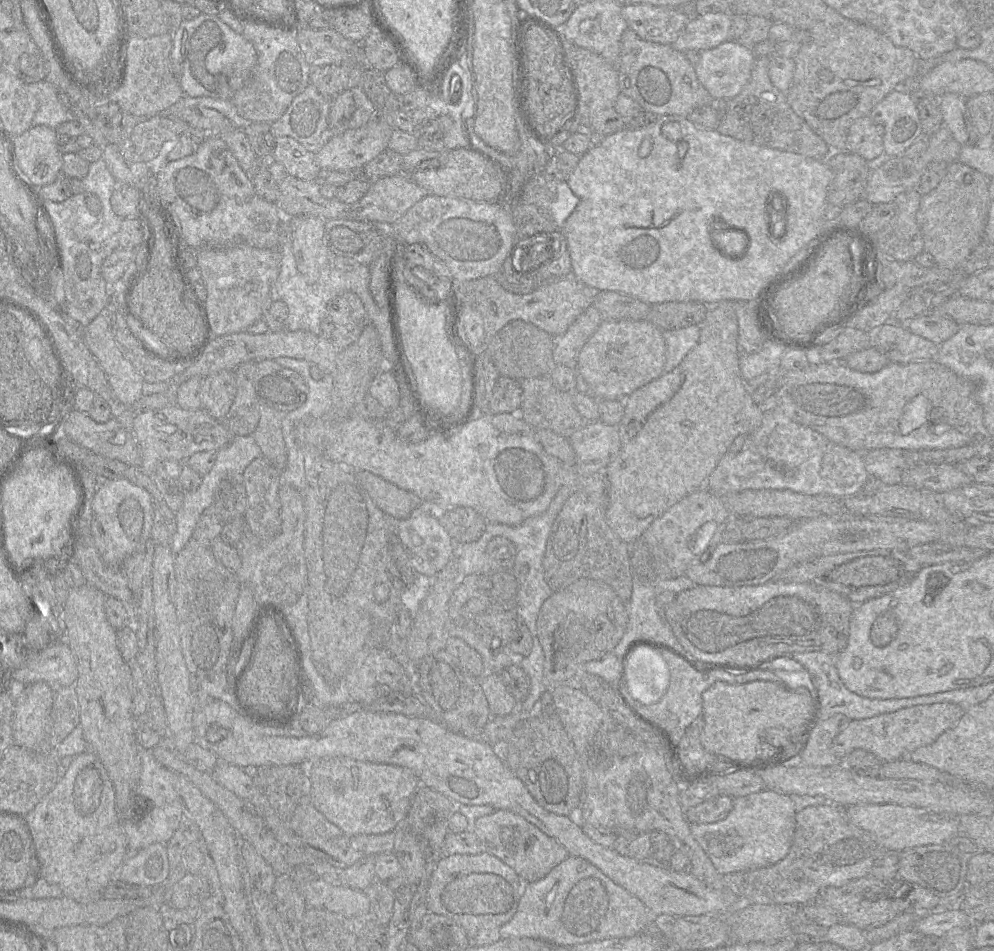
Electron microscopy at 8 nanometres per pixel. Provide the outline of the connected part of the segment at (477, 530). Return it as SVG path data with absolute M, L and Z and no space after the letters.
M463 506L450 508L438 520L456 545L478 540L487 525L476 510Z

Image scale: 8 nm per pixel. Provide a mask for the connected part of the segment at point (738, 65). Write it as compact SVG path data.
M728 40L701 52L695 72L713 99L728 101L748 84L756 59L752 50Z

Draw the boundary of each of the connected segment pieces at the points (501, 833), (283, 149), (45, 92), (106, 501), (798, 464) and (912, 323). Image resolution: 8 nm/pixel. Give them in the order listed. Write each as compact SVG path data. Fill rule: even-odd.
M496 809L492 814L479 817L473 825L473 832L483 851L500 859L527 883L543 878L569 856L565 847L554 838L508 810Z
M275 137L273 156L275 161L283 164L289 175L299 179L314 181L316 175L321 170L316 163L315 153L308 151L302 144L292 137Z
M42 80L28 86L38 102L32 126L44 125L55 129L63 122L75 120L75 115L59 101L58 92L52 84Z
M127 479L100 481L91 500L91 535L102 560L119 566L129 555L142 550L150 538L154 521L154 503L149 492Z
M770 408L763 412L760 427L746 436L741 451L728 451L721 458L706 488L714 494L771 489L846 498L862 493L867 478L863 458L858 453L794 422L780 408Z
M927 313L910 320L907 329L936 344L942 344L954 336L959 325L952 319L947 319L939 314Z

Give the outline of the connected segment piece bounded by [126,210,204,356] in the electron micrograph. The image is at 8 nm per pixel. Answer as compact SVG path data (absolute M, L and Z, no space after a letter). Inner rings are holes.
M151 210L147 220L154 234L151 259L147 273L133 288L129 297L130 314L126 322L139 342L158 355L186 356L199 345L204 337L204 326L197 307L181 295L181 280L173 268L171 249L162 231L162 220Z

